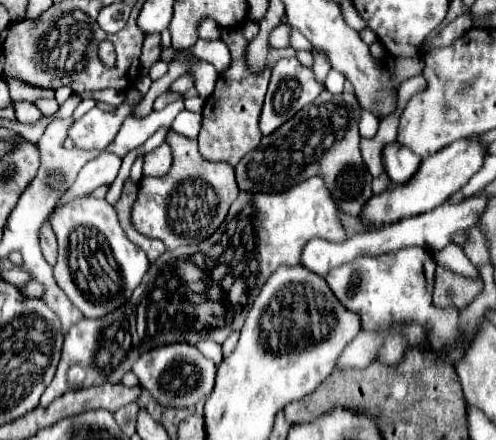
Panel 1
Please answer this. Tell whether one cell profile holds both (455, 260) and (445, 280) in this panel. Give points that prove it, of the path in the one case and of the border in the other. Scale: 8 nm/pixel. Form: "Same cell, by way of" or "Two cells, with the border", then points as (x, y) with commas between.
Two cells, with the border (437, 267), (444, 266), (445, 268), (451, 270), (451, 272), (455, 272), (464, 277), (475, 280), (481, 279)

